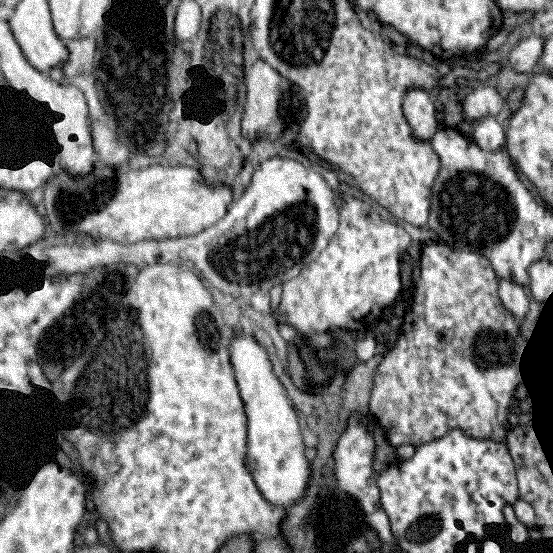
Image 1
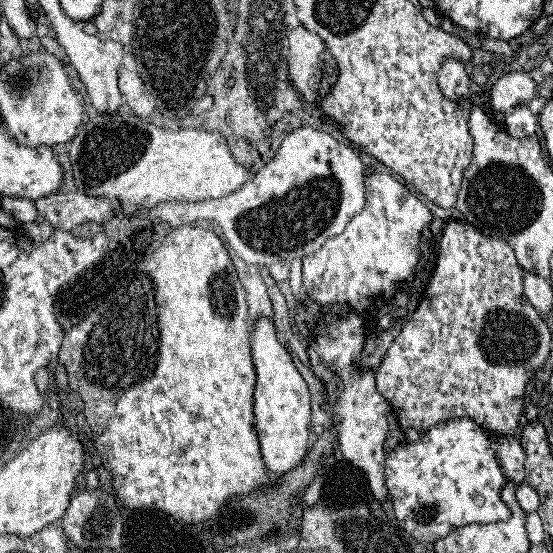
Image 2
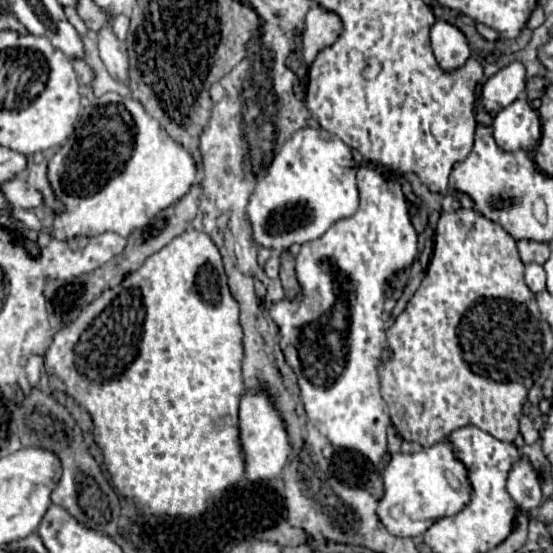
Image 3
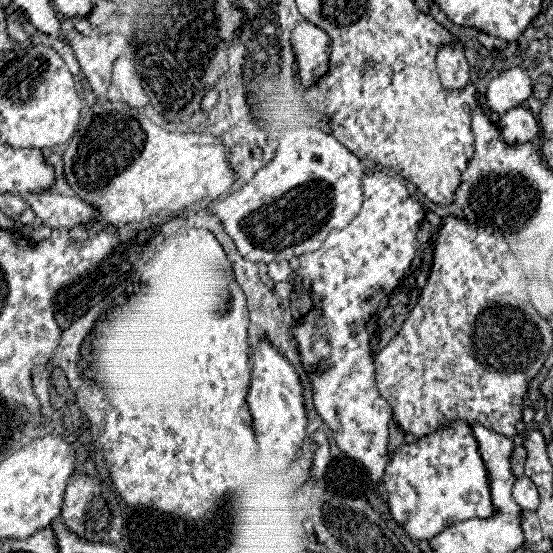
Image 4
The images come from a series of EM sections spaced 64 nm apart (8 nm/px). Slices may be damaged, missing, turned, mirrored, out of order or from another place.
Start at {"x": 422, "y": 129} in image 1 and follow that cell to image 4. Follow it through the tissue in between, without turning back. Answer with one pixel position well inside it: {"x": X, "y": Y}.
{"x": 453, "y": 69}

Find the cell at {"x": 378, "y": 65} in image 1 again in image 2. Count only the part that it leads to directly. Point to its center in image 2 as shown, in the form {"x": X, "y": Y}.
{"x": 386, "y": 97}

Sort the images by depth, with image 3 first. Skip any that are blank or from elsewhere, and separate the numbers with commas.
3, 4, 2, 1

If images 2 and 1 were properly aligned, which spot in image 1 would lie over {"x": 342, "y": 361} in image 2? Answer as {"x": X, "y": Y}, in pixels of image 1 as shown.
{"x": 327, "y": 386}

